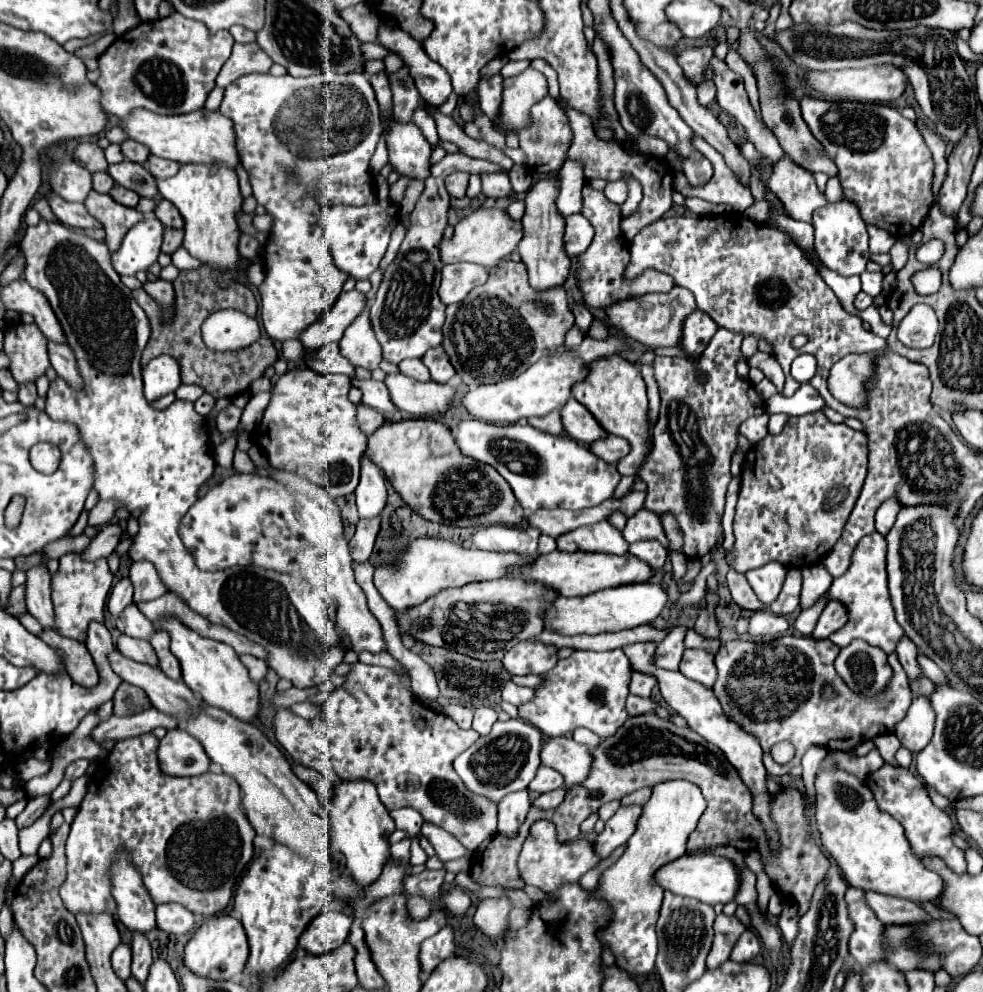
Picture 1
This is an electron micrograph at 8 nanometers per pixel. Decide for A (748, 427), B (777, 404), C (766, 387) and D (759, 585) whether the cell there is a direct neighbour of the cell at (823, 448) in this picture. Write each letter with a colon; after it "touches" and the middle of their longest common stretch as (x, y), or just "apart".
A: touches (760, 439)
B: touches (805, 413)
C: apart
D: touches (767, 563)

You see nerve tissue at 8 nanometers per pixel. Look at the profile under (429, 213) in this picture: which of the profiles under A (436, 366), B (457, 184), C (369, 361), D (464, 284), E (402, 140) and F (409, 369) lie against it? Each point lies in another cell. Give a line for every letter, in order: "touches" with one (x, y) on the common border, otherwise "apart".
A: touches (430, 350)
B: touches (451, 173)
C: touches (375, 335)
D: touches (438, 287)
E: touches (430, 173)
F: touches (409, 358)

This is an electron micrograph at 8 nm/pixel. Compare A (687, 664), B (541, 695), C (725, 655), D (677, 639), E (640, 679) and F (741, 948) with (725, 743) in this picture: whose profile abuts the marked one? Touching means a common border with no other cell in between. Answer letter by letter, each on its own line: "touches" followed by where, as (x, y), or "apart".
A: touches (694, 680)
B: touches (628, 659)
C: touches (743, 728)
D: touches (658, 666)
E: touches (648, 673)
F: apart

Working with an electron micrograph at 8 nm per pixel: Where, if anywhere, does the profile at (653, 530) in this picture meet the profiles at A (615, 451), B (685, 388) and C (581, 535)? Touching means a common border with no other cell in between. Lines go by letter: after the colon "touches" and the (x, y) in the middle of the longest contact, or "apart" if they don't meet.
A: apart
B: touches (652, 511)
C: touches (624, 538)

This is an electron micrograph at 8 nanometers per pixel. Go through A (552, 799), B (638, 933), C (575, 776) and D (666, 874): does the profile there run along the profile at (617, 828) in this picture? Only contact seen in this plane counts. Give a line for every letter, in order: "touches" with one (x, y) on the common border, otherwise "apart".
A: apart
B: touches (636, 824)
C: apart
D: apart

